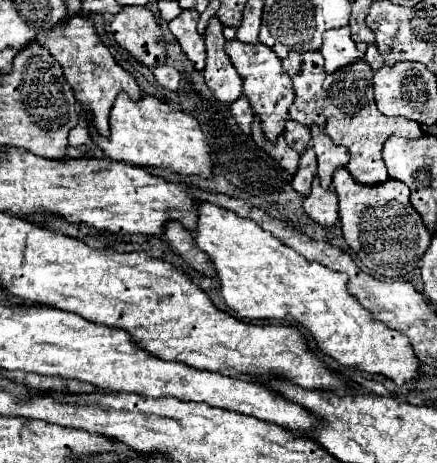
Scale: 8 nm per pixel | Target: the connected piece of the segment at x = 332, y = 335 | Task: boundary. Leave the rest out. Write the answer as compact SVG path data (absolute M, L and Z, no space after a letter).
M199 202L197 210L199 210L199 220L193 232L193 240L211 258L221 282L221 294L227 306L235 310L241 318L249 320L271 318L271 320L297 322L305 326L317 340L319 348L331 358L335 358L339 364L355 366L371 374L383 374L385 378L391 378L395 384L403 384L419 374L417 356L409 340L403 338L403 334L399 334L397 330L383 326L379 320L373 318L373 314L367 308L359 306L357 298L351 296L351 292L347 290L349 282L347 274L323 268L323 264L319 262L307 262L301 254L287 248L285 244L281 244L281 240L273 238L269 232L259 228L255 220L239 218L235 212L227 208L219 208L209 202Z

